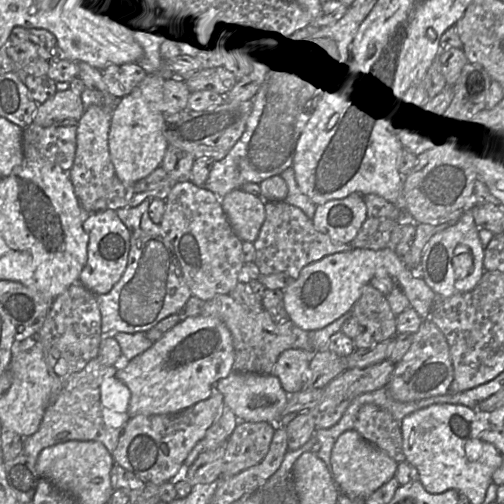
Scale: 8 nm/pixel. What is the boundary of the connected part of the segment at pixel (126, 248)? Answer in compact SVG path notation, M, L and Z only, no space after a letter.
M111 209L88 212L84 218L83 228L89 235L89 242L87 263L80 274L79 284L95 295L106 294L120 280L127 267L131 249L130 231L116 211Z

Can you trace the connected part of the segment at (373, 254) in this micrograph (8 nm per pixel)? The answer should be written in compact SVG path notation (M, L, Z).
M354 248L308 264L301 270L299 277L282 290L289 321L307 332L325 328L352 310L361 296L363 287L369 284L378 269L385 269L403 287L410 306L421 319L428 320L437 295L419 274L407 267L390 248L379 251Z

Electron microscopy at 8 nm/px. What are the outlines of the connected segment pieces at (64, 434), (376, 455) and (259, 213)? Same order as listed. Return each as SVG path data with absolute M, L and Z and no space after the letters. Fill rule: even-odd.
M95 358L91 360L83 370L71 375L56 400L46 407L38 431L33 435L22 439L22 454L25 454L28 457L28 460L37 460L39 453L43 449L71 440L100 442L110 453L112 453L116 449L119 438L130 418L126 413L110 412L103 406L103 399L110 398L108 389L111 384L105 384L104 382L112 377L116 377L117 370L118 368L116 366L103 365Z
M357 431L343 432L331 452L331 474L341 493L366 500L375 490L394 478L398 463L385 451L365 440Z
M236 189L225 195L221 202L235 234L242 241L253 243L265 220L264 199Z

